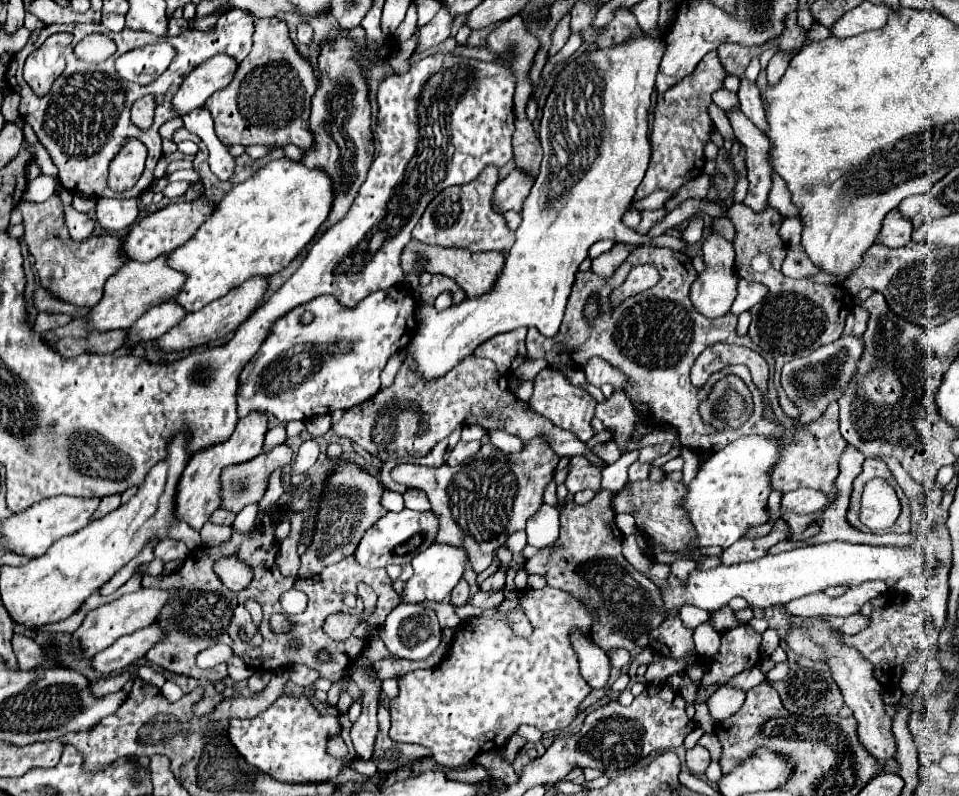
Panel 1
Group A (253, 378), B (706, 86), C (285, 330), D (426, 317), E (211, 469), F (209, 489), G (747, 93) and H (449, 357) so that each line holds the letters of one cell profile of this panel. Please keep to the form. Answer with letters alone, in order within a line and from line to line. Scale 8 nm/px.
A C
B
D H
E F
G

